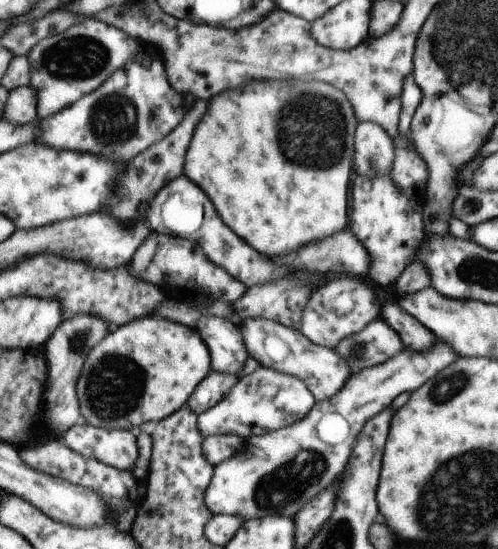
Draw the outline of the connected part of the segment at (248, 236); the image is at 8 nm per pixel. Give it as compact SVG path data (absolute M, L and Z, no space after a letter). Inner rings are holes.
M259 80L259 82L249 82L243 88L235 90L225 90L209 100L207 112L197 124L197 130L193 132L191 144L187 148L185 156L185 166L183 173L191 182L201 186L201 190L211 198L211 202L217 208L217 214L225 224L249 246L253 246L257 252L267 254L272 258L277 258L279 252L287 252L295 246L303 246L309 240L317 240L317 236L329 238L335 236L335 232L345 230L349 226L350 214L350 188L354 176L354 135L357 129L358 121L354 114L353 108L347 100L347 96L337 90L335 86L327 82L299 82L299 80Z

